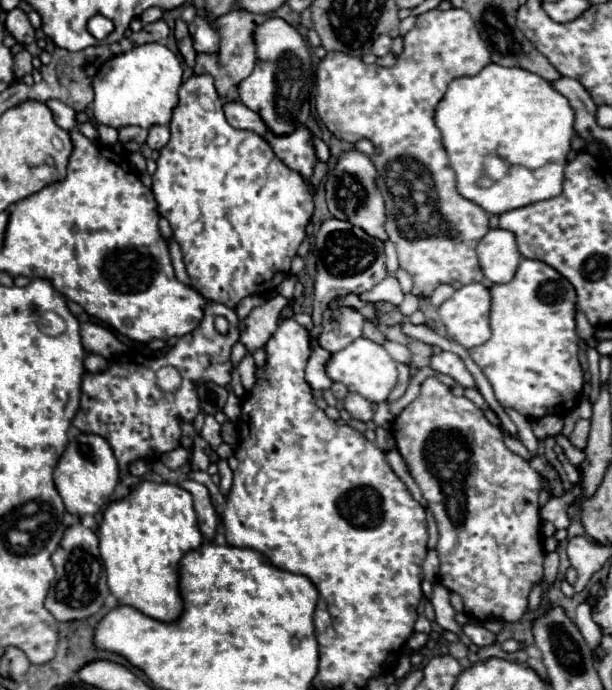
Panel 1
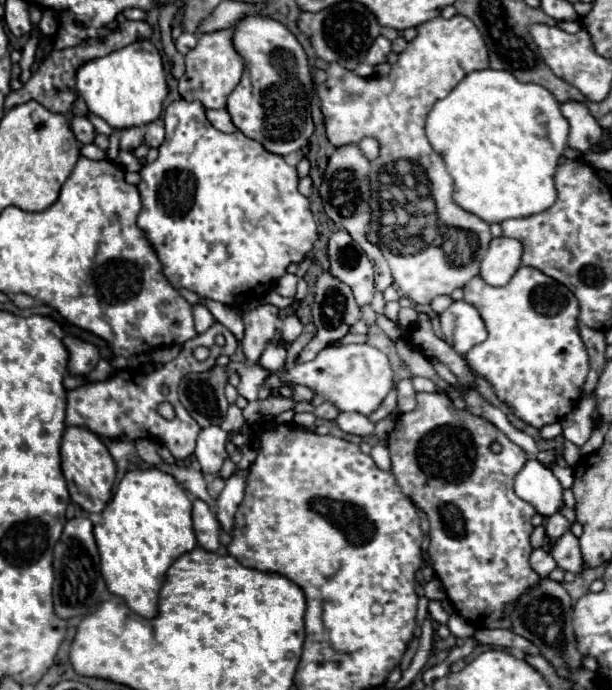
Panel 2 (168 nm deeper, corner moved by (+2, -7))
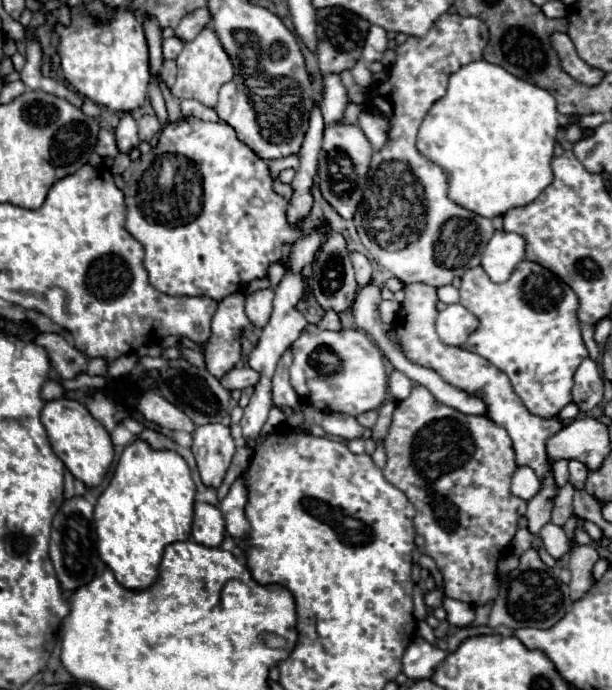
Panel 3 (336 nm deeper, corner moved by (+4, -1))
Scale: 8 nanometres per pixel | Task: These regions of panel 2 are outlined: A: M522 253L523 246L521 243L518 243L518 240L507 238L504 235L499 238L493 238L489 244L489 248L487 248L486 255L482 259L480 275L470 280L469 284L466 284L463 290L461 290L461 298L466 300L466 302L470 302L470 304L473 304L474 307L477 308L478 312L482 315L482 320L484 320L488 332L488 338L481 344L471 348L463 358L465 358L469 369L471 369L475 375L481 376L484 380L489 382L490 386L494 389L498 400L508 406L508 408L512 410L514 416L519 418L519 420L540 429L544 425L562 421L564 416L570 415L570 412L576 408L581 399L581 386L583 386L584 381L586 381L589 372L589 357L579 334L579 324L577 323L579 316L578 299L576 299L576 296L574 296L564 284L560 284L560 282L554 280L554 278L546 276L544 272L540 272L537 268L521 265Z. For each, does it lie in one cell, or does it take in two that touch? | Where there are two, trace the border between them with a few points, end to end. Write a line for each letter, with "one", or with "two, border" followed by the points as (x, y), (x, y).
A: two, border (520, 264), (513, 276), (504, 285), (491, 285), (479, 276)

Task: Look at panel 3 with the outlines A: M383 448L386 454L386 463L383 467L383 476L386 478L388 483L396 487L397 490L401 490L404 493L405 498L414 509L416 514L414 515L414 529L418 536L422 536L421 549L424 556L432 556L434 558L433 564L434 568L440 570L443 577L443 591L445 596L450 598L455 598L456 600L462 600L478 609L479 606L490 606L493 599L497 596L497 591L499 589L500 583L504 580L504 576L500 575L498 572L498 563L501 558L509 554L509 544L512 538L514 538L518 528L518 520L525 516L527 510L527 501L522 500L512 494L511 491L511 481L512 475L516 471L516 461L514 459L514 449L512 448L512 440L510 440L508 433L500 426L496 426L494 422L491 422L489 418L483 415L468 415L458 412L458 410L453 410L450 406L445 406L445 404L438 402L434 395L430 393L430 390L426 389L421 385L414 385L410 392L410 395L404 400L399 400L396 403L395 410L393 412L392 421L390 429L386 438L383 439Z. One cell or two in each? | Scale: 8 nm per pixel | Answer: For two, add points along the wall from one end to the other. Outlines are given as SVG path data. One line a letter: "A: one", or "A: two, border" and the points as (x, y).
A: one

